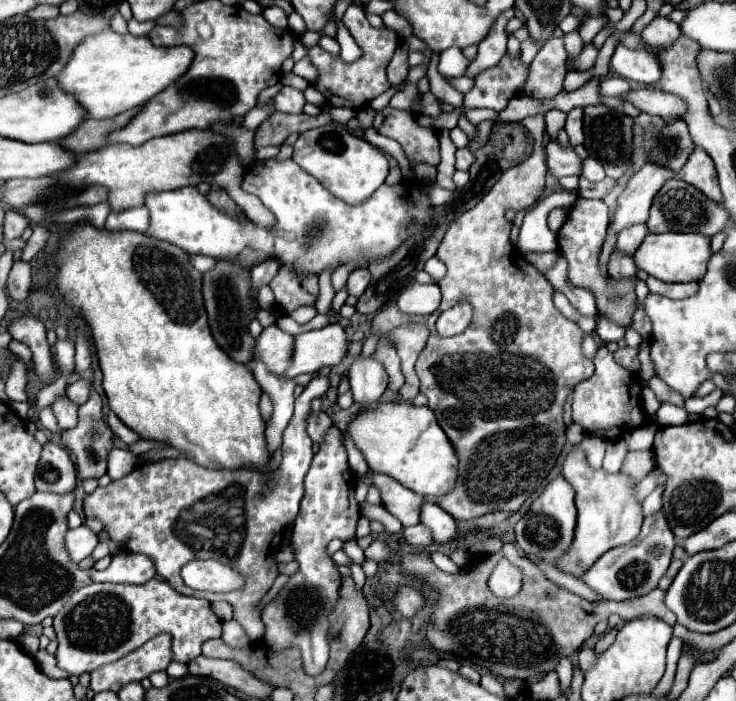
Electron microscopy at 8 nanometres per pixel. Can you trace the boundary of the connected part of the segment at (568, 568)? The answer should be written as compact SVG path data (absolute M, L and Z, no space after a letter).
M569 452L567 460L563 462L563 476L575 488L577 528L569 552L565 552L565 556L561 556L555 566L565 574L581 578L599 560L601 554L637 538L643 524L643 514L641 504L633 498L633 482L623 474L591 470L581 452Z

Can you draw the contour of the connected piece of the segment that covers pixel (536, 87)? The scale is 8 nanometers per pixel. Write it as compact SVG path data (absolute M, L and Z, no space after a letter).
M563 36L549 38L529 66L525 96L539 100L553 98L563 88L563 78L567 74L565 60L567 60L567 52L563 44Z

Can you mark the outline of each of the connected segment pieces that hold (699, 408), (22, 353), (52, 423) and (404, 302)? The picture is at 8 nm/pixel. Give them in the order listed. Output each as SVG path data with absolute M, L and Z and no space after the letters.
M693 396L693 398L689 398L689 400L685 402L685 410L691 412L691 414L701 414L701 412L703 412L707 406L711 406L711 404L717 404L717 398L713 400L711 396L705 396L705 398Z
M9 344L9 350L13 350L27 364L27 376L30 376L31 369L29 368L31 368L31 362L29 360L32 358L32 353L27 350L27 346L23 346L23 344Z
M45 408L41 414L39 414L39 422L43 424L43 428L45 430L49 430L51 434L61 434L63 430L57 426L57 420L55 420L55 416L53 416L53 412L51 412L51 408Z
M413 282L405 292L399 294L397 306L401 312L407 314L431 314L439 308L441 302L441 290L437 284L419 284Z

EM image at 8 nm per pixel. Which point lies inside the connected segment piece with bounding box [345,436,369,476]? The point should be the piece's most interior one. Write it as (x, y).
(358, 465)

